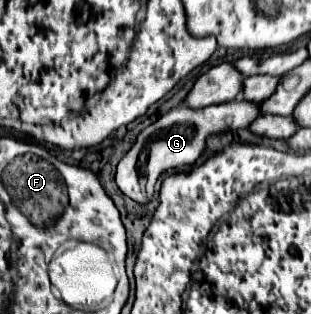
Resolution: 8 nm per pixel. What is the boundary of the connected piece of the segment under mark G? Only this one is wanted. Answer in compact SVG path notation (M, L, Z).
M235 98L235 102L205 106L199 110L191 110L189 106L177 106L147 126L139 136L131 150L123 156L117 166L115 182L119 190L135 202L145 204L155 190L159 176L167 168L183 168L193 164L201 152L205 150L205 138L209 134L219 134L225 130L237 130L249 126L257 116L261 116L257 102L247 102L243 98Z

